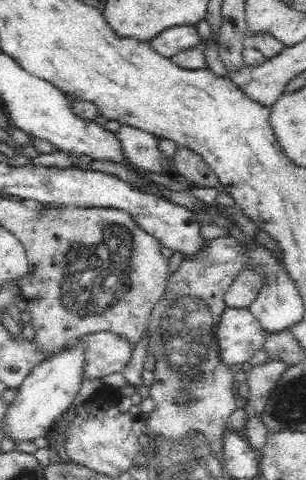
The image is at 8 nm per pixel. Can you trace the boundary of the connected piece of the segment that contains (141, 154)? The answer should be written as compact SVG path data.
M122 124L115 133L123 148L124 157L146 171L166 173L170 166L166 165L166 158L160 153L159 139L153 134Z

